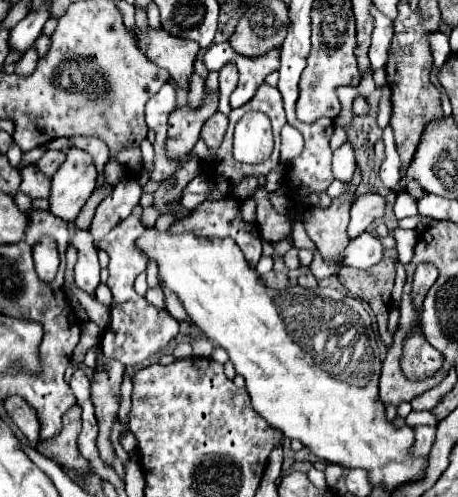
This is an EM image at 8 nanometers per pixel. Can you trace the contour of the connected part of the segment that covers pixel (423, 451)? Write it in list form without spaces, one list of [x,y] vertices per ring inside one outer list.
[[[413,427],[415,433],[415,443],[411,445],[409,453],[413,457],[423,457],[431,451],[433,445],[433,437],[435,437],[435,427]]]

